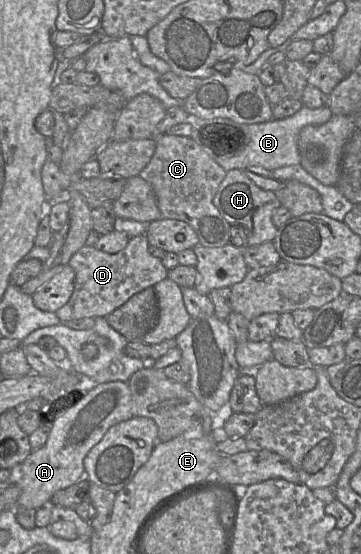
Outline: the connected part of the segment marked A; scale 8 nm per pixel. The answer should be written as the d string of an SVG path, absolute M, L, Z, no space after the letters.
M126 382L100 383L86 391L85 397L78 404L55 419L45 445L33 450L22 462L18 506L37 510L49 505L51 497L58 490L67 488L82 478L88 479L83 465L85 456L111 426L134 417L132 395Z

